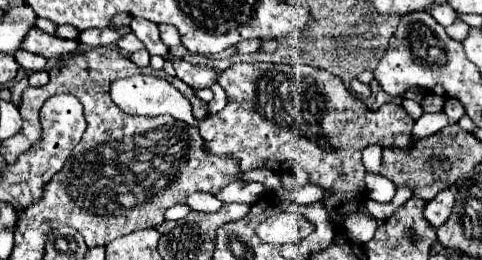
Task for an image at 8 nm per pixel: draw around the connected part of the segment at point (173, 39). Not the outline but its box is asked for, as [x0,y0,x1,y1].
[159,24,181,48]

